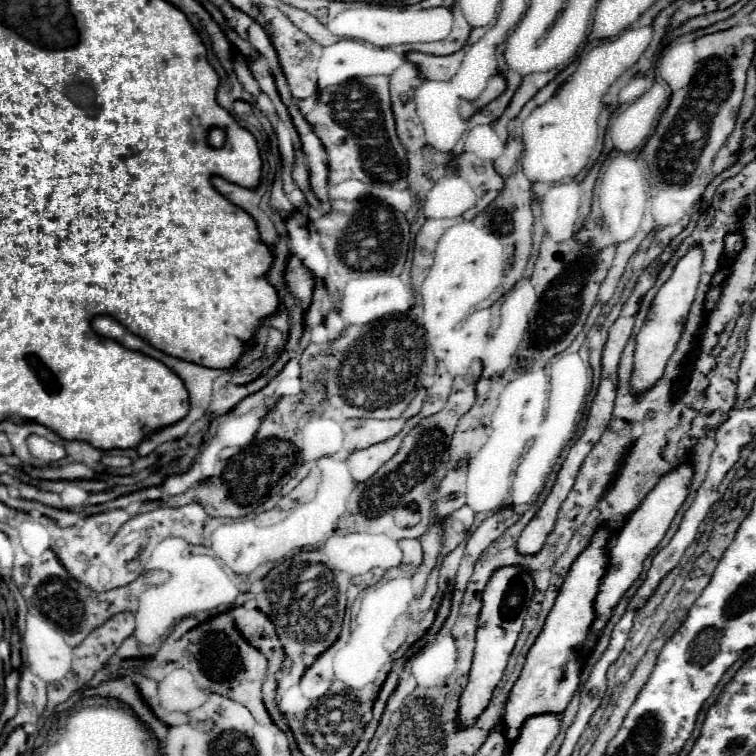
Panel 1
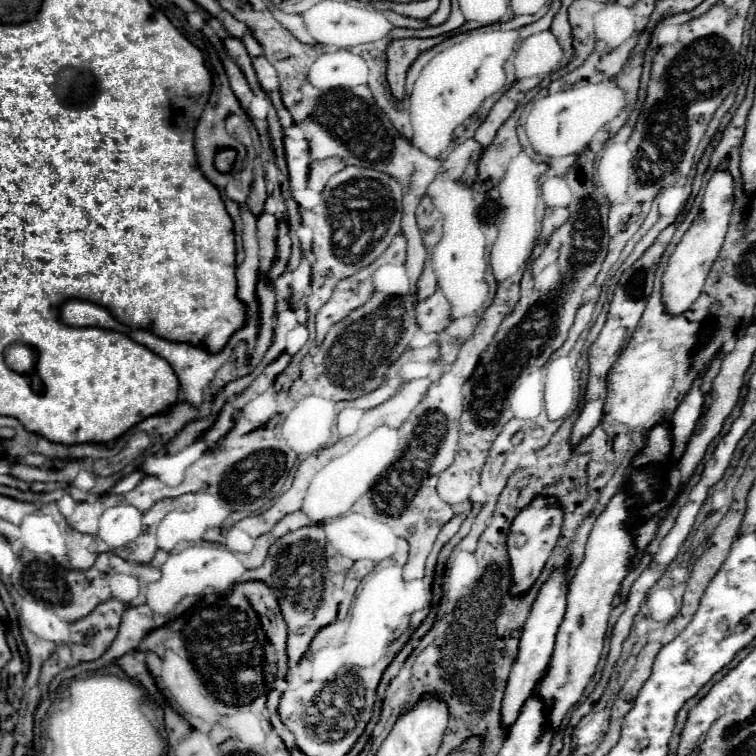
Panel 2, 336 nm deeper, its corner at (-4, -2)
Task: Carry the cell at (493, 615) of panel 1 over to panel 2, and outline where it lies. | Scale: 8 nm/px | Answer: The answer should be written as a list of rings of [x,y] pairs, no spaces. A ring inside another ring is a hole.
[[[534,497],[524,509],[520,509],[516,519],[512,521],[512,529],[508,535],[508,555],[510,555],[510,565],[512,565],[512,593],[514,595],[526,593],[538,579],[544,563],[550,557],[550,551],[554,549],[560,537],[562,517],[564,517],[564,511],[556,497]],[[520,533],[526,539],[524,545],[516,543],[516,535]]]

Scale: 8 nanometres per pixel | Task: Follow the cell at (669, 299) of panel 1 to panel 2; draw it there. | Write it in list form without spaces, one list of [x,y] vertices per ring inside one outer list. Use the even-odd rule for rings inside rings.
[[[724,159],[706,185],[702,209],[700,209],[698,217],[694,219],[694,223],[684,233],[682,241],[676,245],[674,253],[668,259],[668,267],[666,267],[664,279],[662,279],[662,299],[666,305],[666,313],[680,315],[698,299],[702,285],[706,281],[706,275],[724,243],[732,207],[734,207],[734,179],[728,171],[728,159]]]

